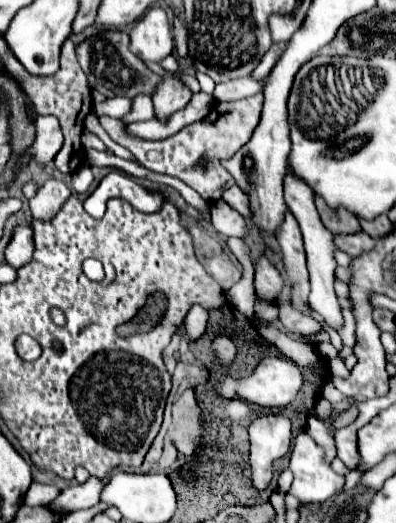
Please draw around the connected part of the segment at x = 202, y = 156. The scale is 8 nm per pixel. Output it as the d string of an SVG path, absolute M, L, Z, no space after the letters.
M262 93L246 97L246 99L222 103L220 109L214 109L206 119L196 121L190 127L184 127L180 133L170 135L170 137L166 137L162 141L144 141L144 139L126 135L124 133L124 123L120 119L100 117L100 125L112 137L112 141L126 147L140 161L140 165L144 165L144 167L148 167L152 171L158 171L158 173L178 177L180 181L190 185L198 195L200 193L204 193L204 195L222 195L224 189L234 185L234 179L222 167L220 161L232 157L240 147L244 147L250 141L254 129L260 123L262 103L264 103Z

